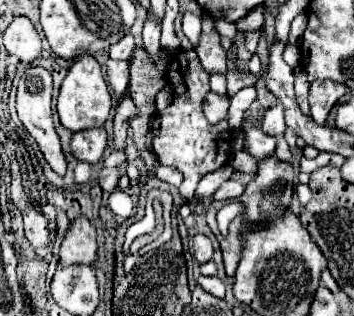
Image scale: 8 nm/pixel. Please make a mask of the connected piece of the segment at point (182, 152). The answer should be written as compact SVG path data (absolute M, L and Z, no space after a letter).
M190 51L184 81L180 81L180 83L170 81L170 85L174 89L172 103L164 111L158 111L152 119L154 153L158 155L158 161L162 165L176 167L184 175L184 181L180 185L180 195L188 201L194 199L198 181L206 173L222 167L228 161L230 151L232 151L232 131L228 129L228 123L220 121L218 125L210 125L210 123L206 123L206 117L202 113L202 99L210 91L208 81L210 81L210 75L202 69L196 53Z

